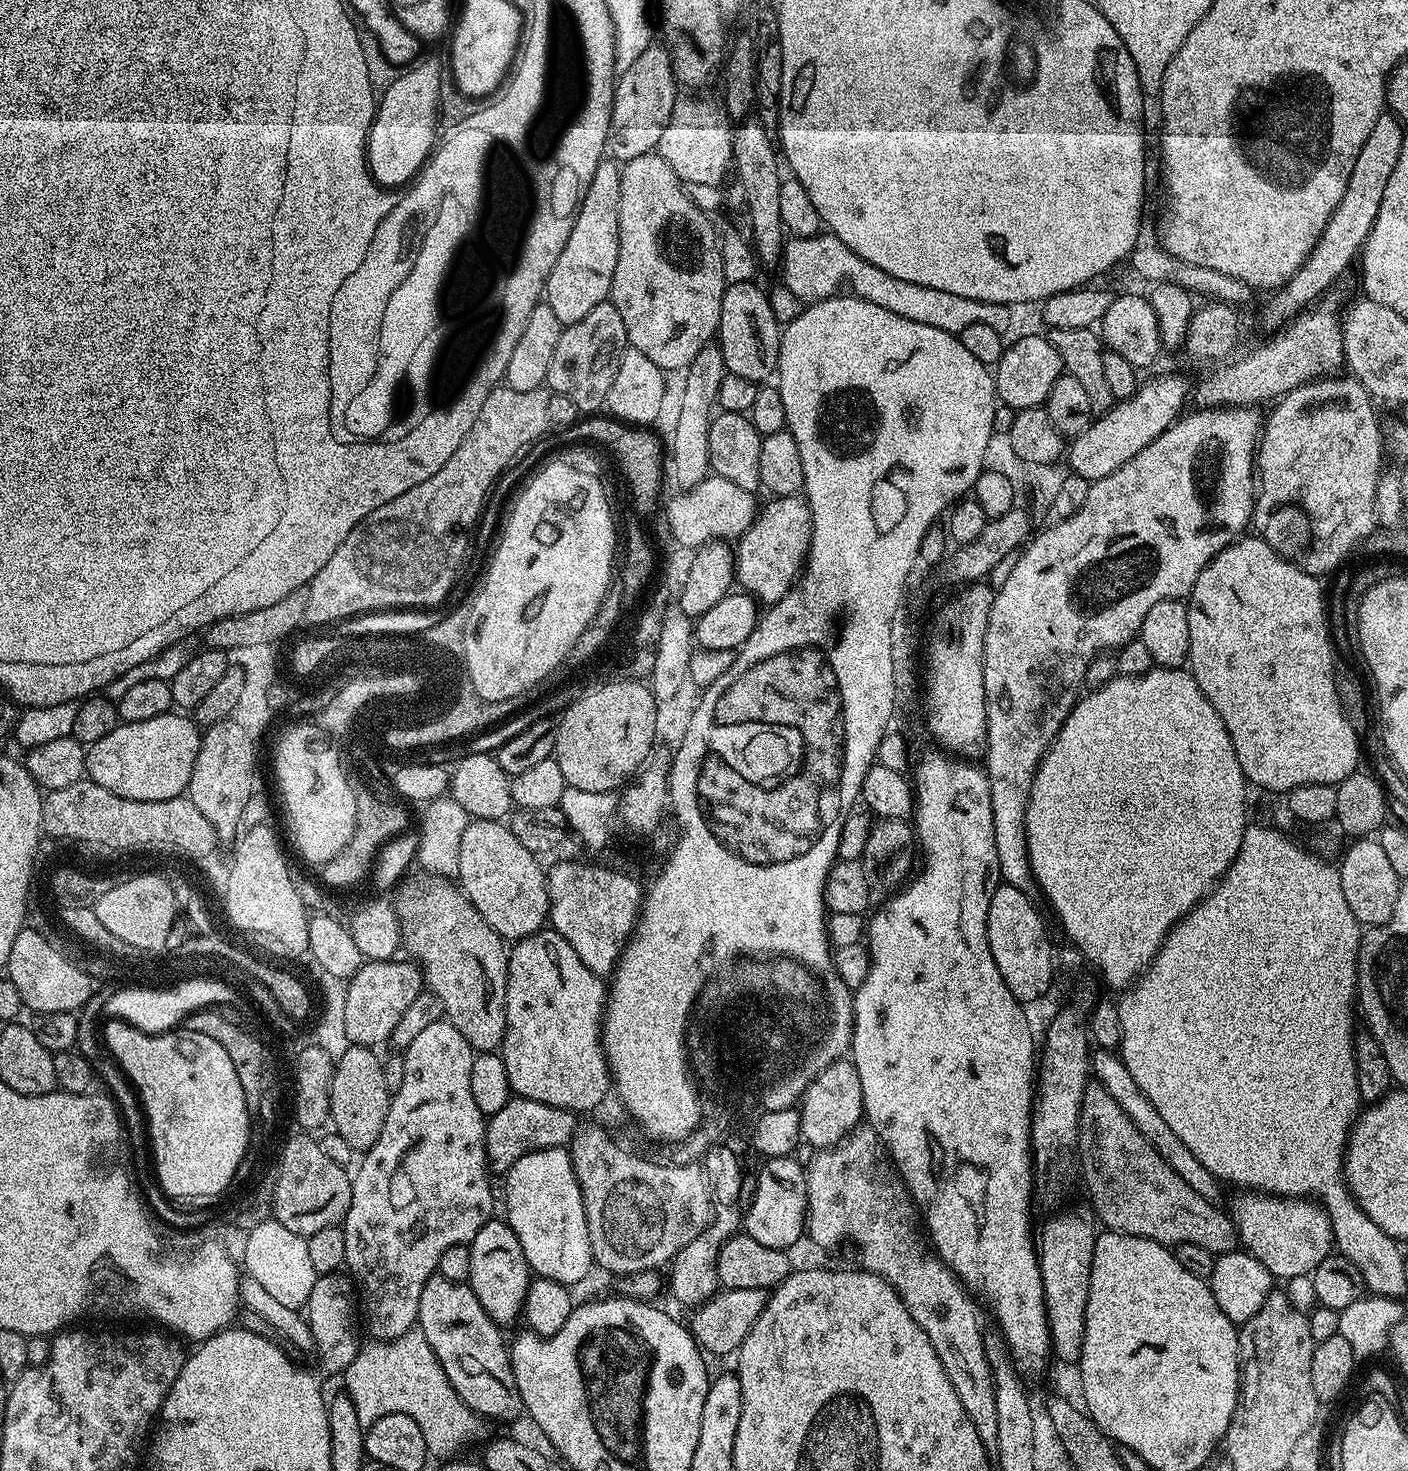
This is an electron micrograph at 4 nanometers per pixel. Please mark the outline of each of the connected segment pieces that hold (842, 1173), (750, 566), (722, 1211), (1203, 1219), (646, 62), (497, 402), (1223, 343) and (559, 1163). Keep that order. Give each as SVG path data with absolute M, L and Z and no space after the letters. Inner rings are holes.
M871 1126L855 1128L841 1144L817 1151L812 1164L806 1168L806 1175L807 1239L812 1239L820 1248L836 1248L843 1240L853 1244L856 1247L856 1256L860 1259L859 1267L863 1271L878 1274L886 1282L890 1282L890 1286L894 1286L906 1310L910 1310L910 1318L914 1318L914 1322L918 1322L918 1326L926 1330L926 1338L930 1338L930 1346L934 1346L950 1378L958 1394L958 1402L962 1402L962 1410L970 1414L970 1422L974 1422L978 1438L982 1438L985 1448L995 1449L998 1442L998 1410L994 1407L996 1386L992 1382L992 1367L988 1365L984 1349L985 1333L980 1332L980 1320L976 1317L975 1306L972 1305L973 1297L966 1291L965 1285L957 1280L956 1274L942 1263L930 1247L922 1227L922 1217L912 1201L912 1193L901 1180L891 1156L884 1149L879 1131Z
M797 494L794 496L778 496L767 501L769 504L759 509L756 513L756 521L747 528L744 535L739 537L738 543L734 548L734 555L736 558L736 575L734 577L735 583L739 585L743 591L747 592L749 596L755 596L761 605L771 606L779 602L784 597L792 585L796 583L798 577L801 575L802 569L805 567L808 558L808 547L812 541L812 511L808 505L807 499L803 495Z
M732 1204L715 1205L712 1221L691 1242L678 1250L670 1261L672 1273L666 1276L666 1288L672 1291L672 1296L687 1310L695 1310L705 1304L711 1296L716 1295L721 1287L718 1278L718 1254L724 1243L732 1236L737 1235L742 1228L742 1212Z
M1089 1082L1082 1094L1078 1168L1084 1171L1084 1188L1088 1191L1089 1202L1092 1203L1091 1211L1107 1231L1150 1238L1154 1242L1169 1246L1193 1244L1213 1254L1237 1251L1236 1221L1231 1215L1217 1205L1206 1202L1206 1198L1202 1198L1202 1194L1197 1194L1191 1186L1186 1186L1186 1182L1182 1182L1182 1178L1178 1178L1178 1174L1170 1170L1158 1150L1154 1150L1154 1146L1150 1146L1146 1138L1142 1138L1138 1126L1130 1122L1130 1118L1122 1110L1120 1103L1112 1097L1110 1090L1095 1082Z
M649 46L642 50L642 54L638 54L638 58L634 58L634 62L621 72L624 73L616 84L608 113L606 148L617 161L623 162L645 156L655 149L659 132L667 122L664 111L670 107L668 87L673 87L674 77L668 50L663 46Z
M507 386L496 388L490 398L486 398L482 410L474 426L470 426L470 434L462 438L462 446L454 450L454 454L426 482L418 482L414 490L406 490L406 494L398 494L394 502L386 502L386 506L378 506L374 514L362 518L350 534L346 534L346 542L330 554L330 562L314 574L310 590L310 602L306 602L305 621L312 624L332 624L343 622L363 613L375 613L381 610L399 609L431 609L440 606L448 596L456 575L460 572L460 563L468 552L468 531L472 523L480 516L484 508L484 499L492 488L492 483L539 438L543 432L549 431L546 418L546 402L549 393L535 388L534 390L514 390Z
M1208 302L1205 308L1197 307L1192 314L1188 336L1184 340L1182 352L1188 355L1190 363L1196 367L1200 381L1194 384L1194 400L1205 408L1225 406L1258 406L1262 400L1275 401L1290 390L1326 376L1339 373L1345 367L1344 343L1342 342L1341 317L1332 308L1305 310L1283 330L1277 331L1269 340L1256 344L1248 352L1244 341L1244 324L1235 307L1221 302Z
M567 1147L563 1148L547 1148L546 1150L534 1150L530 1154L526 1154L522 1158L518 1158L518 1162L514 1162L514 1166L510 1166L510 1170L503 1177L504 1180L504 1208L508 1211L506 1222L514 1230L514 1234L518 1234L518 1242L522 1246L522 1254L526 1254L526 1262L529 1269L541 1280L553 1280L559 1284L567 1284L575 1286L580 1284L588 1276L588 1271L594 1268L593 1258L590 1248L590 1233L587 1229L586 1210L583 1208L583 1194L579 1188L579 1180L575 1174L575 1168L572 1165L572 1158Z

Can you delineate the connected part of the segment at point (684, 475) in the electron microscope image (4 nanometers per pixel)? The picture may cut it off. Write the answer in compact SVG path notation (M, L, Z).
M717 343L704 344L702 350L692 359L685 369L686 389L683 403L680 406L679 423L675 441L670 445L670 459L675 463L675 472L672 480L676 482L679 491L688 491L709 475L711 464L709 462L709 426L717 405L718 388L722 378L727 375L727 368L722 358L722 352Z

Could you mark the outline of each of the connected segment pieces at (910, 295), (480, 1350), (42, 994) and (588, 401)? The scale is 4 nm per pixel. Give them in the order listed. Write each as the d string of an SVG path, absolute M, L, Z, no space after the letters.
M831 234L789 239L784 245L778 268L779 271L784 271L783 284L804 306L832 299L843 289L840 287L848 283L852 287L849 288L851 295L859 296L866 302L874 302L874 306L882 306L882 310L890 310L890 314L898 314L898 318L910 318L910 322L934 326L934 330L958 334L966 330L966 326L974 326L974 322L1003 330L1009 321L1010 310L1007 304L978 302L974 298L950 294L947 290L918 286L918 282L902 282L902 278L894 278L894 274L886 274L886 270L878 270L878 266L866 262L866 258L854 254L854 250L847 248L839 238Z
M439 1274L428 1279L426 1286L422 1286L422 1298L418 1298L418 1331L430 1342L430 1350L438 1358L450 1386L470 1406L470 1410L481 1418L489 1416L492 1420L512 1420L516 1415L524 1412L524 1403L518 1394L518 1386L514 1382L512 1373L512 1358L509 1345L504 1344L501 1325L494 1323L482 1310L482 1302L474 1294L472 1285L465 1282L450 1281Z
M25 927L18 938L14 938L14 946L10 946L7 979L12 980L18 994L22 994L22 1002L29 1013L76 1012L83 1009L83 1004L92 996L92 977L75 959L67 960L48 940L47 935Z
M610 302L594 306L594 310L586 314L586 318L567 325L561 331L558 342L550 354L547 387L552 392L566 394L566 398L574 402L577 413L592 414L603 409L624 339L624 323L616 307Z

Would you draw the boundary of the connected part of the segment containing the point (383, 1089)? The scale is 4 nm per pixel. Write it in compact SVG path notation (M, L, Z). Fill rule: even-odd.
M348 1046L341 1056L335 1061L333 1070L332 1086L329 1090L330 1108L331 1108L331 1127L346 1142L350 1142L353 1150L367 1150L378 1142L378 1134L382 1134L382 1126L386 1122L388 1105L390 1103L390 1093L386 1086L386 1074L381 1057L376 1057L377 1053L370 1048L361 1048L359 1046Z

